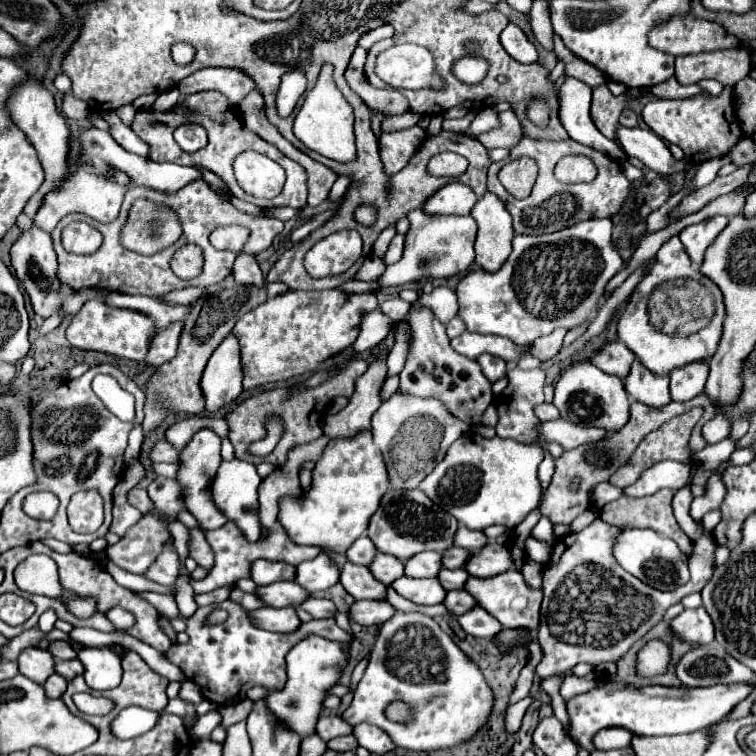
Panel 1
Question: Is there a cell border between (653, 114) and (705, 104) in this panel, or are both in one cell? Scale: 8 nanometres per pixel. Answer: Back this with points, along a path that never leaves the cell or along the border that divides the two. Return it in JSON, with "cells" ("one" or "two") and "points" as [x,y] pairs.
{"cells":"one","points":[[676,119]]}

